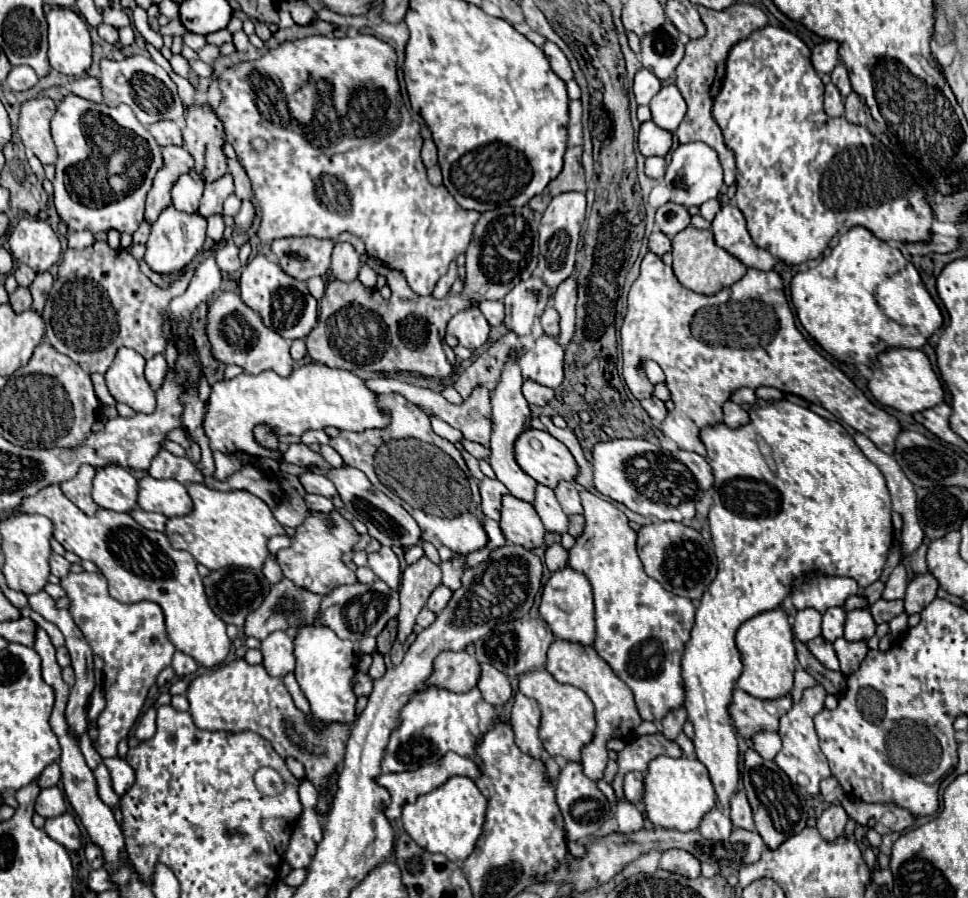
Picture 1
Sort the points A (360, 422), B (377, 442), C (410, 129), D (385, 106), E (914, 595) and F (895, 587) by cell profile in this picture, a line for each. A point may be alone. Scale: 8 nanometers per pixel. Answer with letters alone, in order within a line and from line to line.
A
B
C D
E
F

